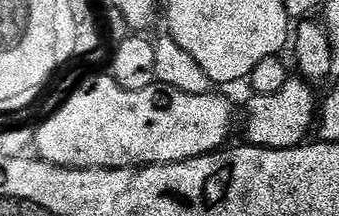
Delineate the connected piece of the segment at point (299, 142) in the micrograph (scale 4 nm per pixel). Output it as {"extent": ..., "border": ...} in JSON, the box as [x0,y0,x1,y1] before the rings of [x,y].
{"extent":[241,77,317,149],"border":[[[289,77],[284,88],[278,93],[252,94],[247,103],[247,116],[242,116],[241,131],[248,144],[252,147],[265,149],[289,149],[301,147],[308,138],[307,130],[317,123],[316,88],[302,77]]]}

